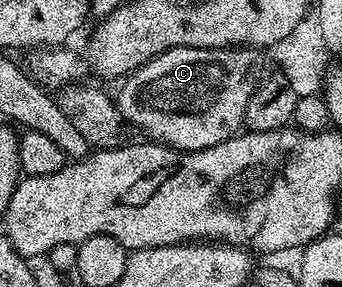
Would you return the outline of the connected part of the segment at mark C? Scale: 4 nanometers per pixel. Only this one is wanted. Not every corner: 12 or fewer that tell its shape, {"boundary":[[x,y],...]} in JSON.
{"boundary":[[245,46],[175,47],[119,84],[129,128],[201,151],[244,127]]}

